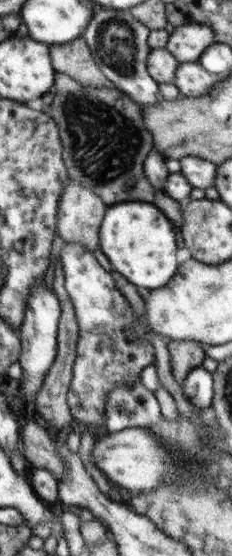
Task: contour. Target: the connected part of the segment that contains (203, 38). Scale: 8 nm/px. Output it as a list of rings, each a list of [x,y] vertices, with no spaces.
[[[187,23],[169,34],[166,48],[179,63],[194,62],[209,45],[215,43],[215,34],[209,25]]]

